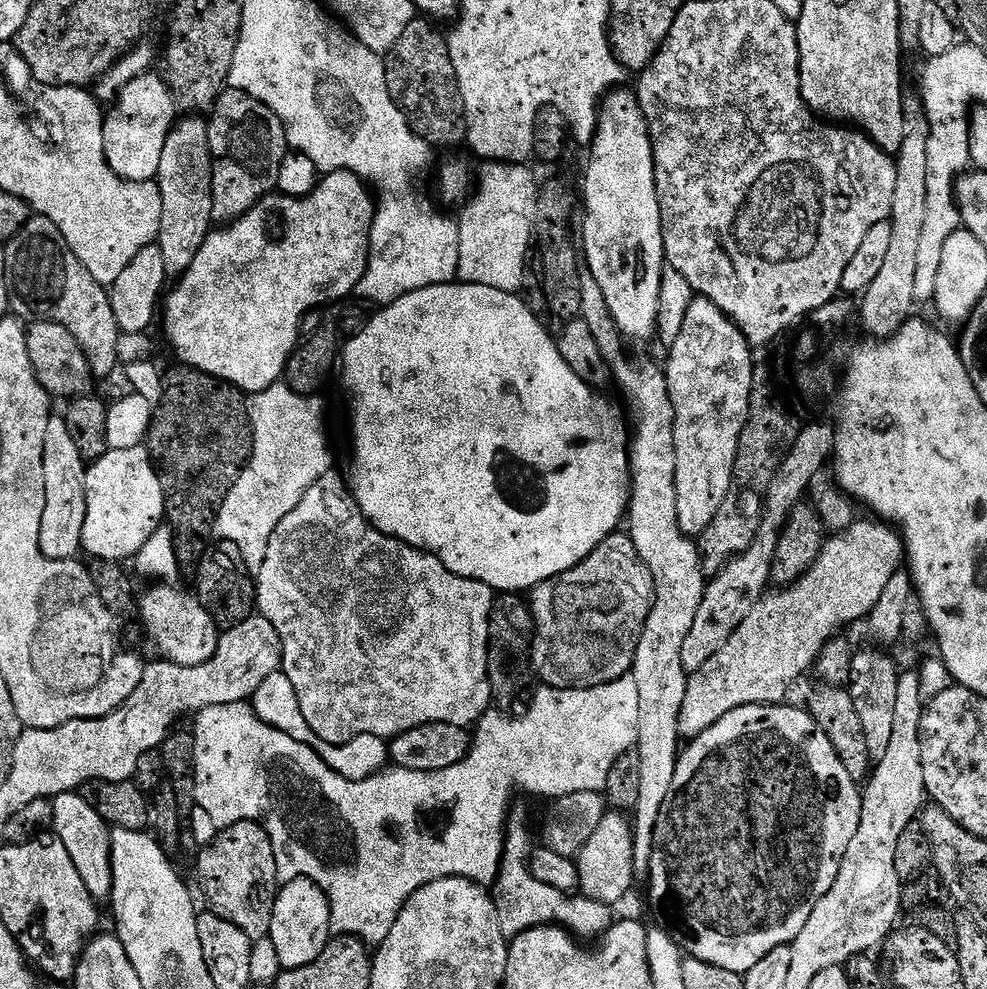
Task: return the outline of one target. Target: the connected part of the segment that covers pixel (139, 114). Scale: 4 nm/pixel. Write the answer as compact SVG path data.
M156 75L134 78L134 82L127 84L116 97L116 109L112 113L109 111L104 117L104 153L108 165L116 176L131 180L134 184L156 180L166 138L178 120L178 105L172 89L163 75Z

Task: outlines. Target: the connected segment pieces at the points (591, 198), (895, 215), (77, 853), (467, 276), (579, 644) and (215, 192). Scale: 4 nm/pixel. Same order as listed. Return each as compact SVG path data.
M613 90L604 97L599 109L596 121L596 135L592 138L590 151L592 157L588 160L588 169L584 172L584 192L582 188L582 208L588 213L584 216L584 248L582 244L582 256L586 261L587 271L602 286L602 296L606 298L606 306L610 310L621 333L629 341L648 340L656 336L656 319L660 313L660 283L662 274L666 267L664 259L664 235L662 234L662 218L660 217L660 203L656 193L656 167L652 157L652 139L648 133L648 123L644 117L644 111L640 108L640 101L636 98L635 91L620 92L624 90Z
M912 94L904 97L904 125L906 126L906 138L902 138L902 150L895 153L896 173L898 182L894 186L894 206L890 223L890 247L879 273L874 282L858 300L858 320L864 323L864 328L872 338L887 338L901 328L913 315L912 307L917 307L918 301L914 298L914 277L918 270L918 242L922 239L922 222L926 222L926 142L930 138L930 126L928 116L924 112L924 102L919 95Z
M73 790L58 794L52 800L52 828L54 835L62 838L66 850L70 850L70 858L74 858L78 874L82 874L82 882L86 882L86 890L90 890L97 902L107 901L112 895L112 838L109 825L85 802L79 791Z
M488 162L483 167L480 180L478 176L470 199L463 205L464 213L458 216L456 275L465 284L494 286L503 292L519 293L523 284L525 287L526 269L530 264L532 223L540 193L538 180L536 184L536 176L528 164Z
M620 535L608 536L586 559L578 562L578 566L558 574L553 578L553 582L544 584L544 587L540 588L540 591L536 593L536 617L537 623L540 624L540 636L537 637L536 642L536 664L540 672L543 672L544 677L547 677L552 683L577 682L584 685L585 688L593 688L594 686L609 684L631 673L632 664L638 654L638 642L642 642L642 630L646 630L646 618L650 618L652 602L656 599L656 583L652 577L652 572L645 566L643 558L638 554L631 535Z
M231 87L226 96L232 99L232 108L213 111L208 125L213 155L212 218L216 222L242 218L264 197L273 195L277 191L278 170L290 151L283 122L262 101Z

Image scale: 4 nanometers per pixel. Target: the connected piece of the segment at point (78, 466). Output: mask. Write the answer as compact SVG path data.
M57 419L46 432L43 446L43 469L46 479L46 508L42 514L39 531L39 548L51 561L75 559L83 544L82 528L86 520L85 474L88 466L78 446L68 431L67 421Z

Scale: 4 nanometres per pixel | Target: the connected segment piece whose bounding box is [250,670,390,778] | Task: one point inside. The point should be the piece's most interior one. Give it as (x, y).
(275, 703)

